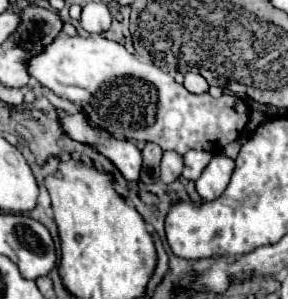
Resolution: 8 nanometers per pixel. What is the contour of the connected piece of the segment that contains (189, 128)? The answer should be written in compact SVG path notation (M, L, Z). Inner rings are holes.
M59 35L41 53L29 57L27 73L55 95L77 103L95 125L111 131L113 137L157 143L163 151L177 151L181 155L191 149L219 153L225 145L239 139L249 121L249 109L239 97L221 95L215 99L209 93L193 95L175 83L169 73L133 57L123 45L103 35Z

